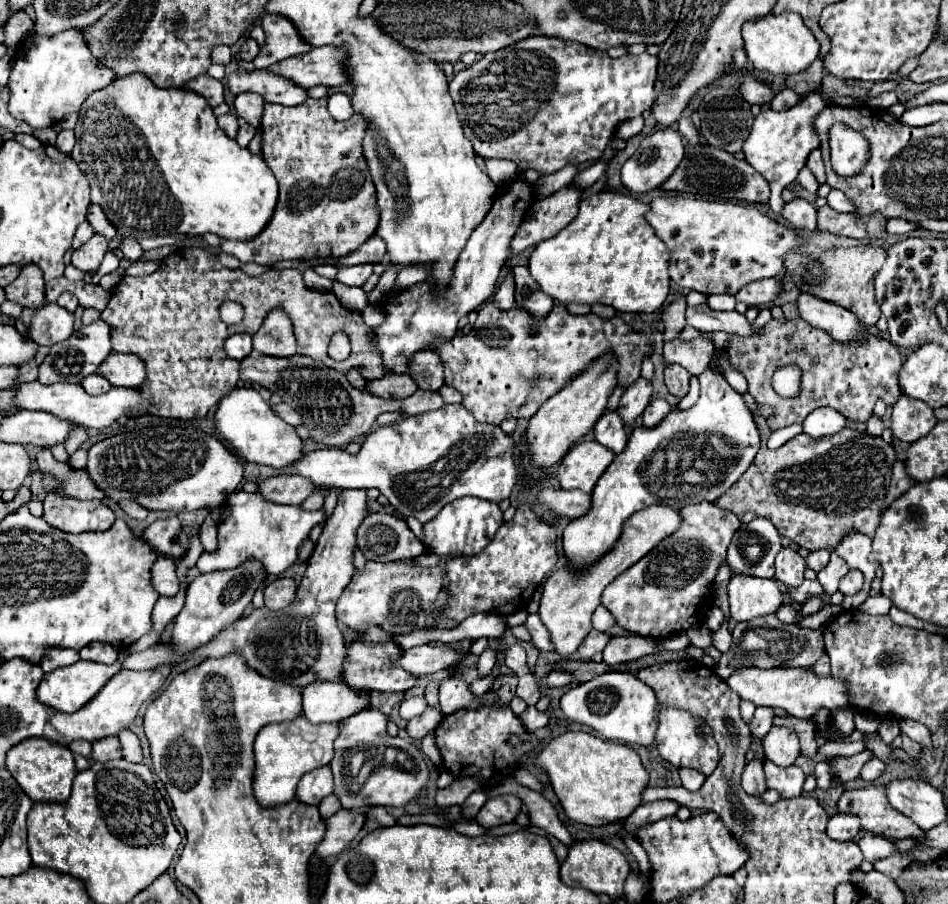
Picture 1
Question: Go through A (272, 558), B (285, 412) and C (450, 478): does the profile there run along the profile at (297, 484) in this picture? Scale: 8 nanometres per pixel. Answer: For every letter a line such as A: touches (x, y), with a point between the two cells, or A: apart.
A: touches (277, 503)
B: apart
C: touches (303, 477)

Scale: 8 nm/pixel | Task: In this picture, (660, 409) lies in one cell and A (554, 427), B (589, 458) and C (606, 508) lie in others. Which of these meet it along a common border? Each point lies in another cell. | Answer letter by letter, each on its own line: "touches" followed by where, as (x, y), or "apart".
A: apart
B: apart
C: touches (660, 421)

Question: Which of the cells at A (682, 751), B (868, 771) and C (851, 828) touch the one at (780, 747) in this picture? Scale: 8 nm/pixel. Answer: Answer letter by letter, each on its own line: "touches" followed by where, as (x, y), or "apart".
A: apart
B: apart
C: apart

